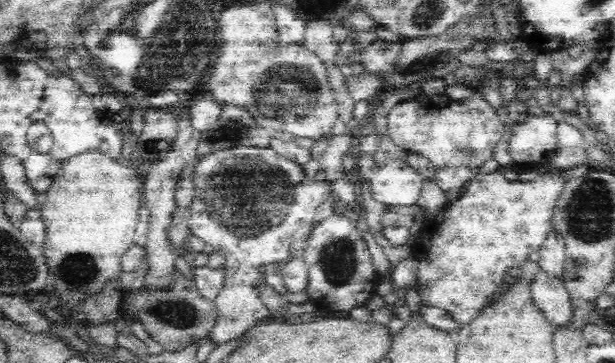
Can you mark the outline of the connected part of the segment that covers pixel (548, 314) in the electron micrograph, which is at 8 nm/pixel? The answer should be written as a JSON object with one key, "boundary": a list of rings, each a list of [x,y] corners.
{"boundary":[[[540,270],[532,281],[531,295],[550,326],[566,328],[571,323],[573,308],[563,280],[552,278]]]}

